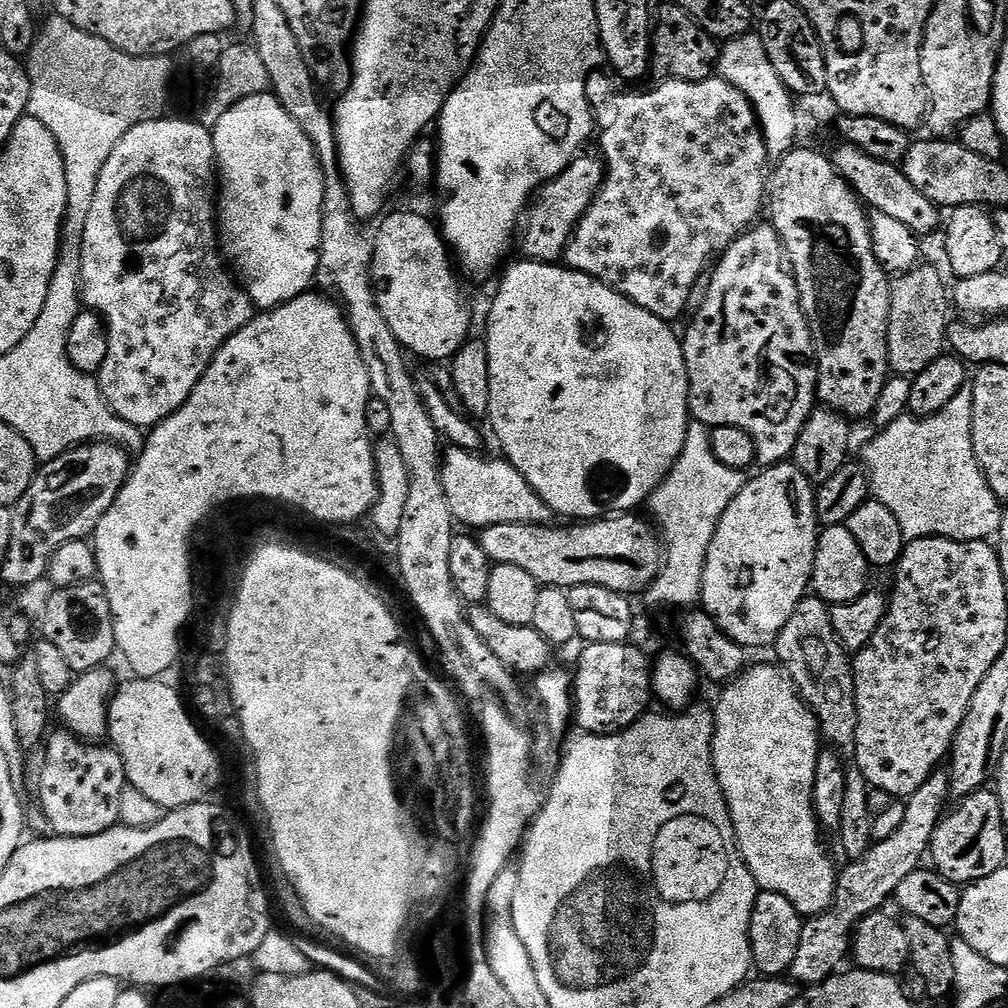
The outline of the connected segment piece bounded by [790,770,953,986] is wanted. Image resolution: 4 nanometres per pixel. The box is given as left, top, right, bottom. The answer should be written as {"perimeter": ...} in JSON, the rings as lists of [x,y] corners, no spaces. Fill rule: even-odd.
{"perimeter":[[[937,770],[932,772],[930,778],[926,778],[926,782],[922,782],[922,786],[918,786],[918,790],[914,790],[914,794],[903,801],[906,818],[902,822],[902,826],[898,826],[898,830],[894,830],[894,834],[890,834],[890,838],[875,841],[872,849],[862,858],[845,863],[845,868],[839,869],[836,878],[836,890],[830,907],[821,916],[813,916],[804,920],[802,939],[798,941],[798,954],[794,957],[790,969],[791,979],[797,985],[816,984],[816,986],[820,986],[825,980],[829,980],[831,976],[837,975],[841,971],[840,963],[844,959],[846,961],[849,959],[852,951],[852,933],[856,931],[860,919],[881,911],[885,907],[884,903],[887,900],[889,903],[895,897],[898,886],[902,886],[902,878],[914,874],[917,868],[925,863],[932,846],[934,830],[944,819],[946,809],[949,807],[948,800],[950,801],[952,797],[951,771]]]}

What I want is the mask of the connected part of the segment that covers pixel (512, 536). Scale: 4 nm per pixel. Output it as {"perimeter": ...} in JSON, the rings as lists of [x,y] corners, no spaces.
{"perimeter":[[[616,514],[611,518],[597,518],[591,522],[572,522],[569,523],[569,528],[502,522],[498,526],[479,529],[478,539],[493,565],[518,566],[518,570],[526,570],[526,574],[530,574],[541,586],[567,590],[583,584],[593,584],[625,594],[643,593],[656,579],[662,567],[661,537],[657,529],[645,520],[639,520],[636,514]]]}

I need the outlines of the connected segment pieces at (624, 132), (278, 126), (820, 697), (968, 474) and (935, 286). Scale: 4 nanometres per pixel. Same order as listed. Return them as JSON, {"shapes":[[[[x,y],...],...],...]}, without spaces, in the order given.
{"shapes":[[[[713,74],[709,80],[686,82],[685,80],[665,79],[664,84],[652,88],[649,92],[628,92],[625,96],[613,95],[608,104],[598,114],[598,140],[600,136],[599,155],[604,162],[604,181],[600,193],[590,202],[586,214],[578,222],[576,232],[564,251],[563,263],[575,272],[581,272],[600,280],[610,286],[618,294],[622,294],[630,302],[642,306],[642,310],[650,310],[658,318],[669,322],[687,313],[688,299],[700,280],[700,275],[719,257],[720,253],[729,248],[749,228],[761,219],[760,211],[766,208],[766,189],[770,183],[770,159],[764,141],[763,130],[746,94],[731,85],[730,82],[721,80],[719,75]]],[[[261,94],[258,96],[246,96],[236,104],[231,104],[226,111],[211,125],[212,141],[214,142],[214,154],[218,168],[218,243],[221,253],[235,279],[238,281],[244,293],[250,297],[253,305],[260,310],[271,310],[279,304],[290,302],[298,298],[303,292],[313,287],[316,279],[316,271],[320,265],[320,239],[322,238],[322,214],[324,213],[324,172],[320,169],[320,159],[316,157],[314,146],[310,138],[294,122],[278,102],[275,94]]],[[[809,594],[790,614],[790,622],[782,626],[774,645],[775,659],[806,701],[820,723],[820,735],[837,750],[855,749],[858,730],[856,687],[852,673],[853,657],[836,636],[832,610],[819,596]]],[[[965,388],[936,416],[905,414],[881,427],[877,436],[864,448],[863,467],[871,481],[871,495],[898,518],[905,541],[927,536],[944,536],[948,540],[988,540],[1000,531],[1002,502],[990,490],[984,472],[974,454],[972,441],[972,389]]],[[[917,266],[910,271],[895,277],[892,284],[892,301],[890,302],[890,318],[888,319],[888,362],[891,371],[897,376],[914,377],[930,362],[945,355],[946,341],[950,336],[950,319],[948,320],[948,304],[950,308],[950,288],[944,285],[940,272],[936,268]]]]}

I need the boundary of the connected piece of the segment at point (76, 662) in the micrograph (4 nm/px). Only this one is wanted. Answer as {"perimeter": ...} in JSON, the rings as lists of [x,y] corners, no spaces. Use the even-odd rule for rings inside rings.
{"perimeter":[[[87,580],[78,586],[66,586],[51,593],[44,608],[43,639],[48,640],[66,658],[73,673],[89,672],[103,668],[109,662],[112,652],[117,651],[114,634],[112,607],[106,598],[106,590],[96,580]]]}

